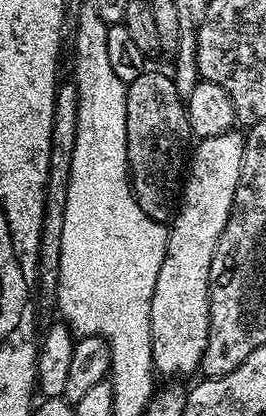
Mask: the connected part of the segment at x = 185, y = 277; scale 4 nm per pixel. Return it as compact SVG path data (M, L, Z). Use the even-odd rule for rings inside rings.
M230 129L217 136L200 138L194 144L185 167L181 202L170 220L167 232L167 256L165 261L161 261L161 273L157 273L157 285L153 289L153 301L149 305L153 365L160 376L198 372L203 362L203 350L209 337L209 301L211 300L209 269L213 265L213 253L217 249L217 241L231 216L237 185L241 181L245 139L236 131Z

